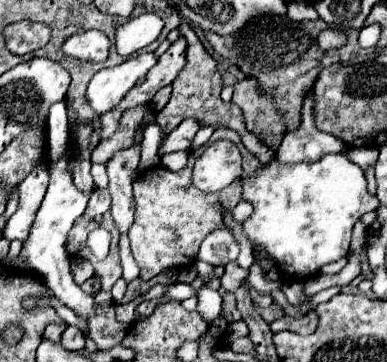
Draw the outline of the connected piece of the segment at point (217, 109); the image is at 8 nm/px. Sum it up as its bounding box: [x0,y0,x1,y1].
[155,21,275,164]

